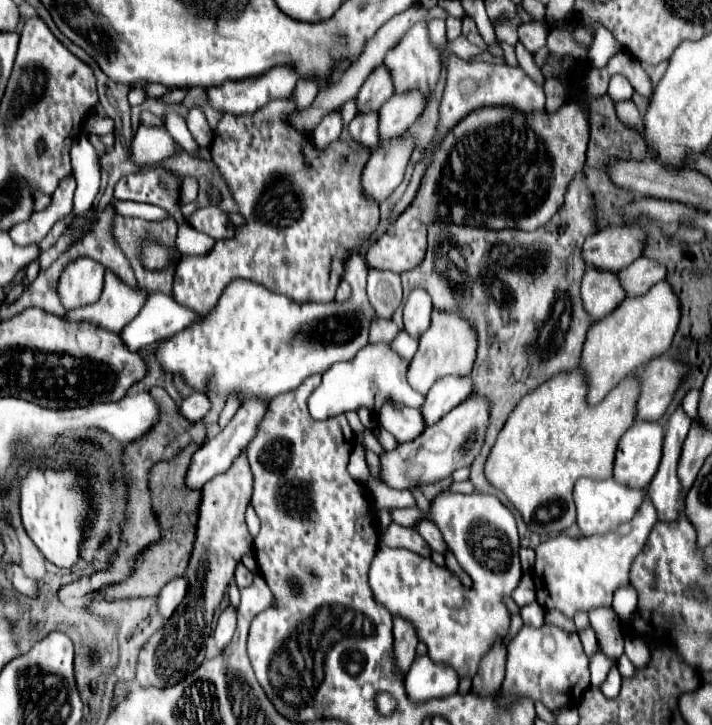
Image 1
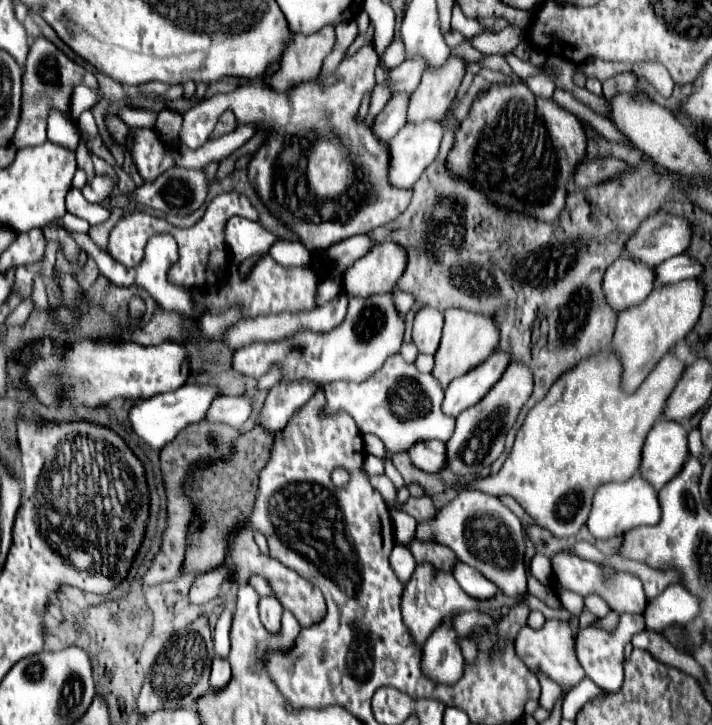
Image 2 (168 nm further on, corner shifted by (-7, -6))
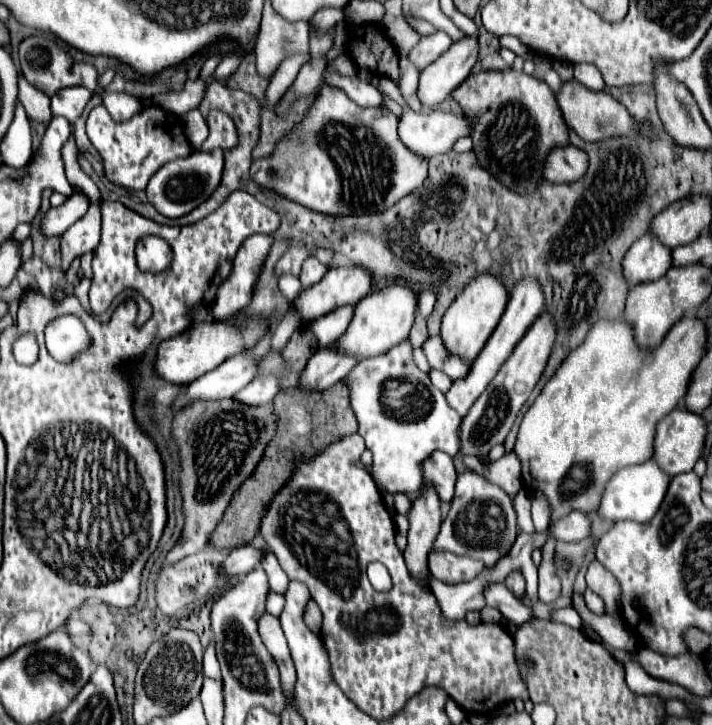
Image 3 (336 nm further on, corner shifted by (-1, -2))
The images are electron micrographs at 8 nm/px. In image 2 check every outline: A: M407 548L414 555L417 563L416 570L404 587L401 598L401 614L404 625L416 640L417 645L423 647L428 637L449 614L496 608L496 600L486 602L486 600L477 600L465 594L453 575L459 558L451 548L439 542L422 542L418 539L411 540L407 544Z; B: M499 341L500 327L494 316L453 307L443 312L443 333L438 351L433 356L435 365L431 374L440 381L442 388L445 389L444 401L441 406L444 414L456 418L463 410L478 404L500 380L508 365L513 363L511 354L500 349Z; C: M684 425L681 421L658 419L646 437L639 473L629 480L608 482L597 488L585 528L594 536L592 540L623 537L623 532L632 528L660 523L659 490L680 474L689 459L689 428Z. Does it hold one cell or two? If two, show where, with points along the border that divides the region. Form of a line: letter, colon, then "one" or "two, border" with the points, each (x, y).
A: two, border (417, 563), (420, 560), (426, 560), (435, 567), (452, 573)
B: two, border (498, 347), (482, 363), (456, 377), (445, 389)
C: two, border (639, 474), (649, 482), (658, 491)

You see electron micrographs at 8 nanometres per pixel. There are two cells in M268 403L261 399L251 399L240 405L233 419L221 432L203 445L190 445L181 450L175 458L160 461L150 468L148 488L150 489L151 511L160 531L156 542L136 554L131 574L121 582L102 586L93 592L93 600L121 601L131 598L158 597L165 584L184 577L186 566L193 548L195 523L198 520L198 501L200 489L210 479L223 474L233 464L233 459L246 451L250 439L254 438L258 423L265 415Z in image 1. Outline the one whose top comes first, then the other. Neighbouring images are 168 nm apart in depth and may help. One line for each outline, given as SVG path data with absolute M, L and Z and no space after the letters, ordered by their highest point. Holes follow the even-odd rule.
M251 399L251 401L240 405L237 413L227 423L227 426L222 428L217 436L206 439L205 443L200 445L199 449L194 452L184 478L185 487L189 490L200 490L210 479L229 470L229 467L233 464L233 459L241 451L246 451L246 446L249 444L250 439L254 438L257 425L265 415L266 407L268 407L268 403L262 402L261 399Z
M190 445L181 450L175 458L160 461L150 468L148 488L150 489L151 511L160 531L156 542L136 554L131 574L121 582L102 586L93 592L93 600L121 601L131 598L158 597L165 584L179 577L184 577L186 566L193 548L195 523L198 520L198 501L200 490L185 487L184 478L191 458L200 445Z

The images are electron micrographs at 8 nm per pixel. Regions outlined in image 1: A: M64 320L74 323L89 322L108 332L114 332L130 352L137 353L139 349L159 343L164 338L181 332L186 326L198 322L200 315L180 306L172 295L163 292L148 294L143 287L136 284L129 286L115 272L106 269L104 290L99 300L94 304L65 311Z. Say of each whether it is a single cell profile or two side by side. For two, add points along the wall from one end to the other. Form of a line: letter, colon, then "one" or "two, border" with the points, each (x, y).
A: two, border (149, 294), (132, 320), (116, 333)

